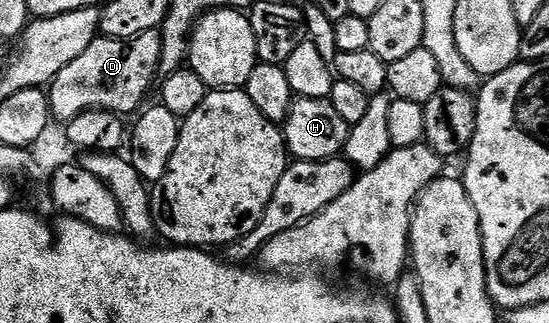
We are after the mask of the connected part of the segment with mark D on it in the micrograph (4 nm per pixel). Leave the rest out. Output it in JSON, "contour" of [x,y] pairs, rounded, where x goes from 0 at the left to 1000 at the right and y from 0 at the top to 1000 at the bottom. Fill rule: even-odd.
{"contour":[[[290,90],[264,96],[239,127],[215,127],[186,108],[175,115],[162,146],[155,146],[149,170],[140,170],[118,220],[93,248],[89,310],[95,365],[120,381],[164,337],[189,337],[211,356],[244,353],[262,322],[260,297],[273,282],[275,260],[277,276],[284,260],[291,183]]]}

